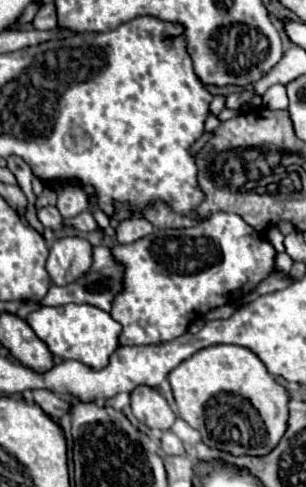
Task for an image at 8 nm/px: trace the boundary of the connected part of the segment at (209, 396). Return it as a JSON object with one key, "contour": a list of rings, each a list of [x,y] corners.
{"contour":[[[211,345],[197,351],[169,373],[169,383],[179,407],[179,417],[199,429],[203,443],[209,447],[217,447],[233,455],[267,455],[287,429],[287,391],[269,375],[261,359],[241,345]]]}

